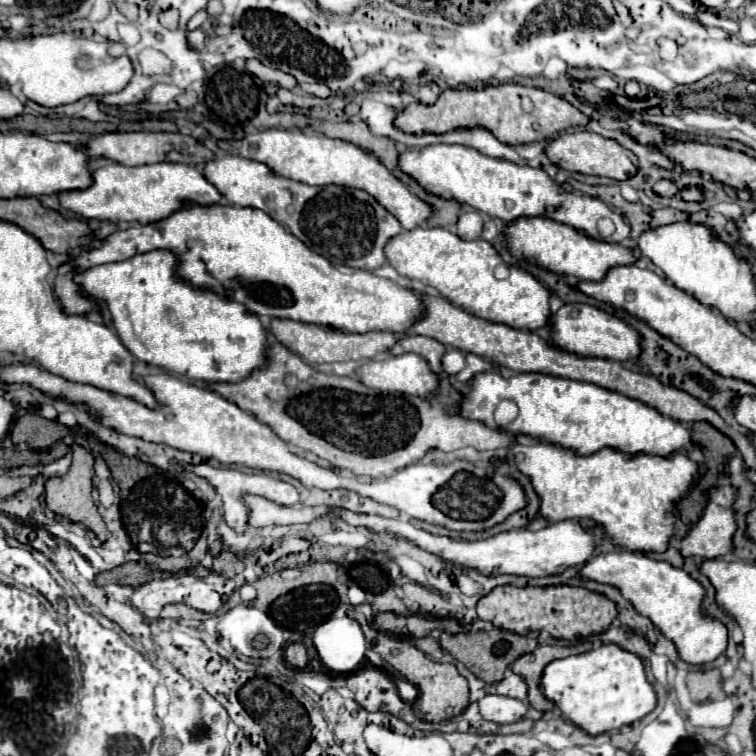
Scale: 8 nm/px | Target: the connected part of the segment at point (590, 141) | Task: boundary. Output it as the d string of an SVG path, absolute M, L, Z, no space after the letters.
M564 131L558 137L552 139L552 143L546 145L544 153L548 155L548 159L566 169L566 171L576 171L576 173L584 173L584 175L600 175L600 177L610 177L610 179L630 179L636 169L638 169L638 157L624 149L620 143L606 139L598 133L590 133L590 131Z

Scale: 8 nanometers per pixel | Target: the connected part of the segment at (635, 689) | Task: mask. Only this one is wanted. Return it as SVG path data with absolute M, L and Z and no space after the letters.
M614 643L548 663L542 673L542 693L546 699L554 701L570 723L584 729L588 735L600 735L630 725L656 707L656 693L646 679L642 659Z

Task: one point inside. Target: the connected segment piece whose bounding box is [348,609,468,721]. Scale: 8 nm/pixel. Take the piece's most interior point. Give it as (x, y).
(443, 695)

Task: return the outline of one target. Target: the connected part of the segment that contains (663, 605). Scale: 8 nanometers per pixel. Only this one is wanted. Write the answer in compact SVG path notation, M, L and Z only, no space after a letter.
M612 551L592 557L580 567L578 573L586 579L618 587L640 615L648 617L668 639L676 643L678 655L686 663L710 663L726 651L728 631L720 621L714 621L702 613L700 605L704 589L686 571L632 551Z

